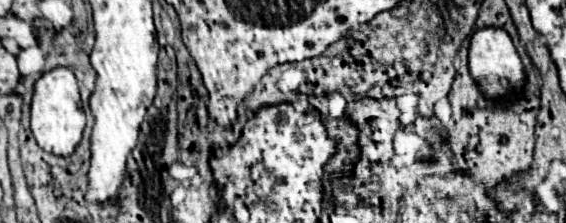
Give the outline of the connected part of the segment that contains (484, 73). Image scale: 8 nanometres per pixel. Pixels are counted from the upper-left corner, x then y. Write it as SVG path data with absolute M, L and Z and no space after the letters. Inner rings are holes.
M489 27L489 29L479 29L475 31L473 39L471 39L471 49L469 49L469 69L471 69L471 75L477 79L481 91L489 97L489 99L503 99L509 95L509 91L515 91L519 93L525 85L525 71L523 71L523 63L511 43L511 37L503 31L503 29L495 29L495 27ZM505 77L509 79L511 87L505 89L499 79Z

